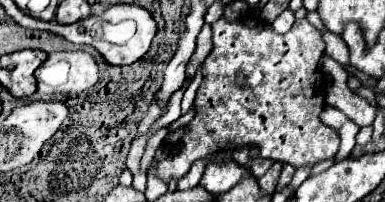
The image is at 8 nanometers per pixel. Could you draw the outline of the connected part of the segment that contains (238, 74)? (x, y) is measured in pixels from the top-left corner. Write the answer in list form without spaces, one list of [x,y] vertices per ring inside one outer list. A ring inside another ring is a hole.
[[[242,16],[234,22],[220,18],[212,24],[212,42],[214,48],[204,60],[202,84],[196,92],[194,112],[196,116],[186,126],[184,150],[176,158],[166,158],[158,164],[158,176],[168,182],[170,178],[180,180],[198,158],[208,158],[218,150],[234,152],[242,146],[256,146],[262,158],[282,160],[300,166],[314,166],[320,160],[332,158],[338,152],[340,138],[338,132],[320,122],[320,112],[324,108],[324,74],[320,74],[320,58],[324,54],[322,34],[304,18],[296,20],[292,30],[286,34],[276,34],[270,24],[256,20],[254,16]]]

